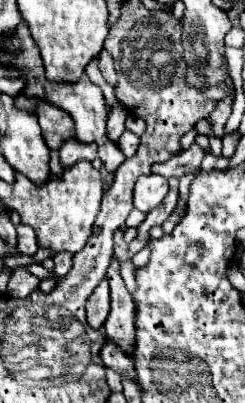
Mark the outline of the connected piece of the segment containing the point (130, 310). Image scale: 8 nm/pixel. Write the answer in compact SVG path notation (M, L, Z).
M116 256L108 266L106 280L110 282L110 314L104 324L106 336L110 336L112 340L118 340L118 344L122 344L126 352L132 352L134 334L136 334L136 326L134 326L136 312L134 312L134 302L120 276L120 264Z

